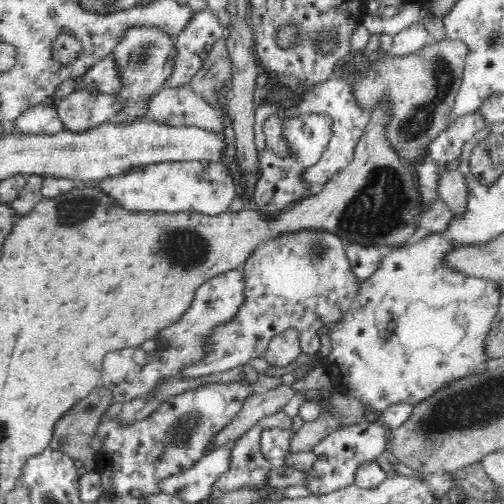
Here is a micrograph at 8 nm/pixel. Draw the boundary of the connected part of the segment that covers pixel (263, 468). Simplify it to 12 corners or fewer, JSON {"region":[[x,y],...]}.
{"region":[[255,425],[240,436],[221,491],[277,499],[311,495],[298,485],[273,486],[274,464]]}

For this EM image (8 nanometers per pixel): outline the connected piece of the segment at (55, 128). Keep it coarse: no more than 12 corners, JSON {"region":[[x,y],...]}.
{"region":[[52,103],[16,117],[19,135],[52,135],[62,130]]}

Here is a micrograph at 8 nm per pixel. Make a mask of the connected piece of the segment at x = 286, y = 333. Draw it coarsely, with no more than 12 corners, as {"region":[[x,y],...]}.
{"region":[[298,329],[274,336],[265,353],[272,368],[297,364],[302,354]]}

